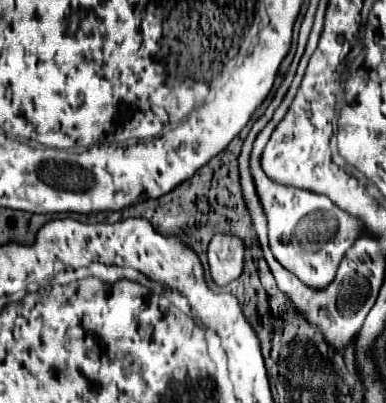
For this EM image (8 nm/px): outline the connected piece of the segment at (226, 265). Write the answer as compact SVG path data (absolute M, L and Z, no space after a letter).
M215 233L209 243L209 267L219 285L229 283L243 271L245 245L237 235Z

